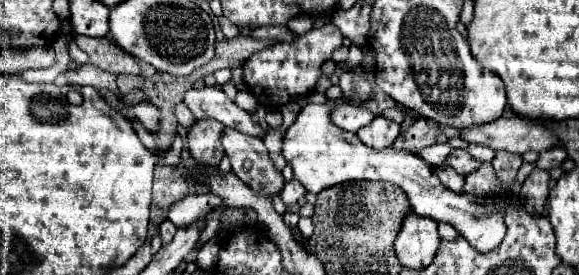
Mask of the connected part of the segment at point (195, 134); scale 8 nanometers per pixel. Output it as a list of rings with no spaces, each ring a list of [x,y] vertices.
[[[196,120],[194,122],[194,126],[188,130],[188,136],[186,136],[186,150],[192,154],[196,162],[218,168],[224,156],[224,148],[220,142],[224,128],[226,126],[216,120]]]

